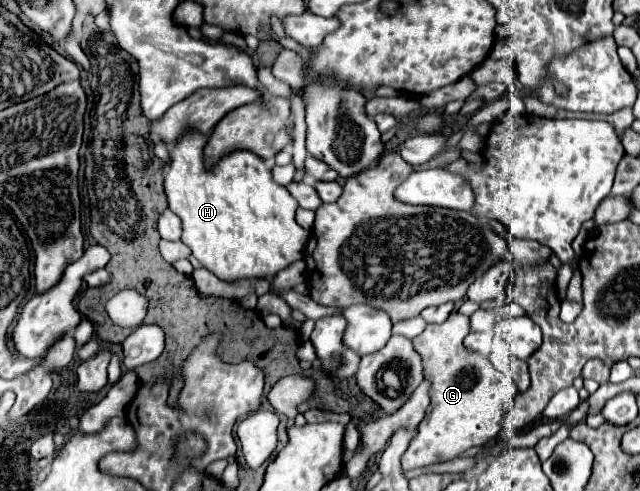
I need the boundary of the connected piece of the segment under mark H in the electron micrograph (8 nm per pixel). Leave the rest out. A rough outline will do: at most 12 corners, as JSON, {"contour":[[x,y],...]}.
{"contour":[[253,152],[165,170],[181,242],[223,282],[303,258],[299,204]]}

